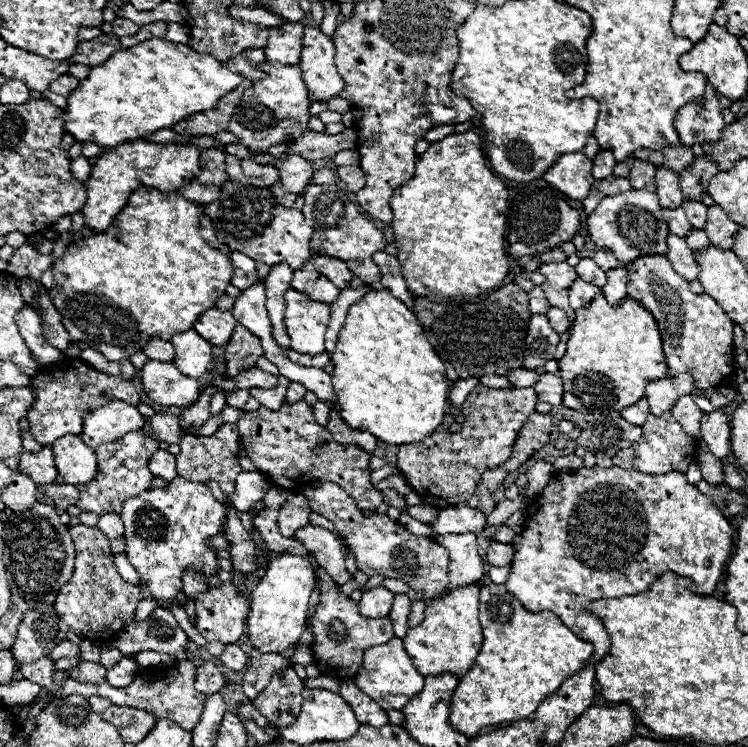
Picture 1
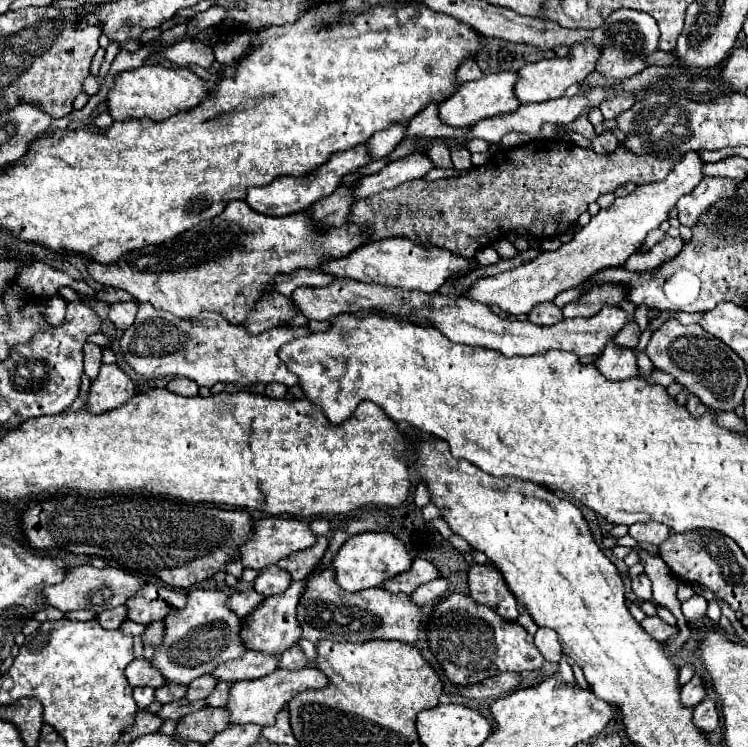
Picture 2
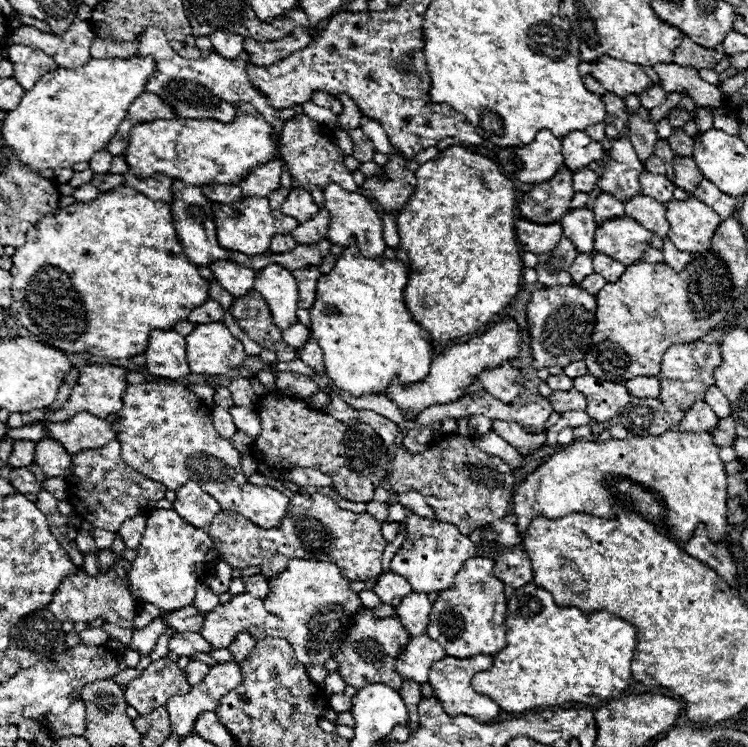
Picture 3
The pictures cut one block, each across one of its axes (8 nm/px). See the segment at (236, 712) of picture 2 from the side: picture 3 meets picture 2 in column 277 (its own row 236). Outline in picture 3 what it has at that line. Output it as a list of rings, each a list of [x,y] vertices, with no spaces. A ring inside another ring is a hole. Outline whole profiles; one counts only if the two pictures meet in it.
[[[696,198],[666,202],[666,220],[670,222],[670,240],[680,252],[704,254],[710,250],[720,218]]]

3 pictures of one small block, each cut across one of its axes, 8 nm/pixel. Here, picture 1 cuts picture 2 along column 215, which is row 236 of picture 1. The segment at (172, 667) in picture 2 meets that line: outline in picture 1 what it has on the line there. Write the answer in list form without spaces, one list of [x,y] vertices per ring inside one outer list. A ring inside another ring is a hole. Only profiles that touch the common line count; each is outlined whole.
[[[622,192],[618,196],[608,196],[598,204],[598,208],[588,218],[588,232],[592,242],[600,250],[610,250],[618,260],[620,266],[626,268],[640,256],[666,256],[666,236],[670,234],[668,224],[662,220],[662,206],[654,192]]]

